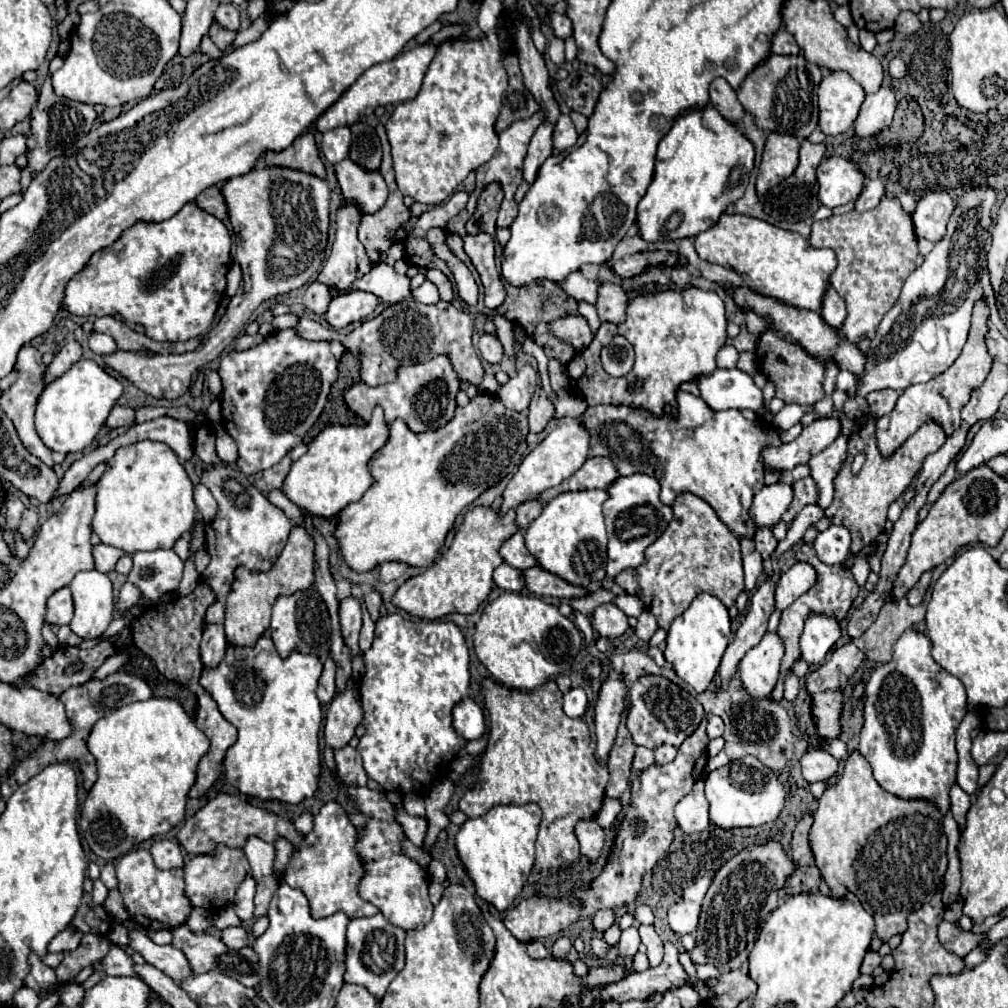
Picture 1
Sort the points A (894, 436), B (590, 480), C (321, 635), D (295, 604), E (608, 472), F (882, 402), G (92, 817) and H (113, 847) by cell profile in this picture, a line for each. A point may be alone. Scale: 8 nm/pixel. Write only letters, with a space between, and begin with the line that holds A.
A
B E
C D
F
G H

